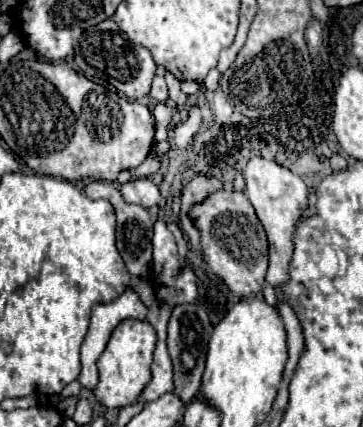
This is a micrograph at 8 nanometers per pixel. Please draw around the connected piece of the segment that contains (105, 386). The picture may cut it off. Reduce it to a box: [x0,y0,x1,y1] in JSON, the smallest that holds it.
[94,320,156,408]

